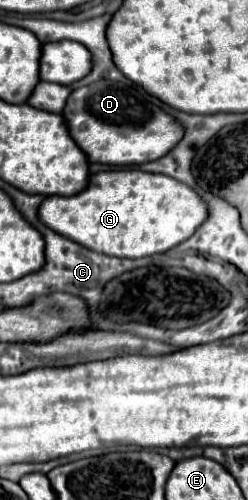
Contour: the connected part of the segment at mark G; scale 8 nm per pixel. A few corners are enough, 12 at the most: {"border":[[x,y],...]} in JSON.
{"border":[[140,169],[100,171],[38,219],[138,259],[186,241],[206,203]]}

